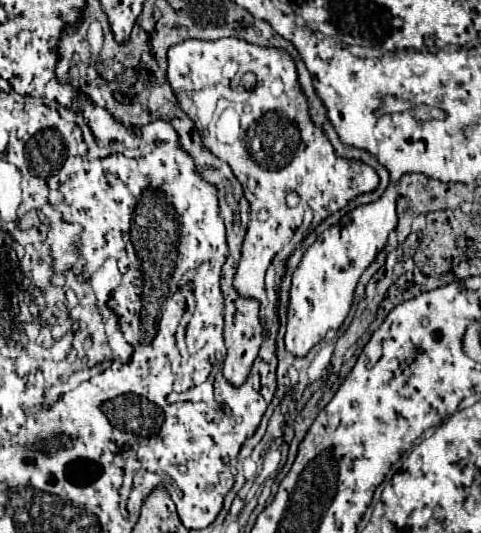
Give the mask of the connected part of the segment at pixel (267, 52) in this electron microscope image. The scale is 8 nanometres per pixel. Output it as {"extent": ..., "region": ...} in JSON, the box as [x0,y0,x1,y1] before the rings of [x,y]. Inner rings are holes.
{"extent":[167,36,379,315],"region":[[[233,36],[219,40],[185,40],[169,48],[167,76],[175,94],[179,96],[181,108],[193,120],[195,106],[187,96],[189,92],[197,92],[215,84],[223,84],[233,90],[233,100],[221,98],[217,102],[213,122],[207,128],[201,126],[201,136],[203,142],[207,142],[207,148],[221,160],[229,162],[233,170],[241,170],[245,150],[245,196],[251,204],[251,220],[233,284],[241,296],[259,300],[261,315],[267,302],[267,268],[271,266],[275,254],[293,238],[295,230],[299,228],[307,210],[303,202],[307,202],[309,208],[315,212],[315,222],[319,226],[321,220],[347,206],[349,200],[353,200],[357,194],[373,192],[379,184],[379,176],[371,166],[367,166],[361,160],[351,162],[347,158],[335,156],[329,138],[309,116],[307,96],[303,94],[297,80],[297,66],[291,54],[283,48],[257,46]],[[229,60],[237,60],[239,64],[239,72],[233,80],[227,80],[221,74],[223,66]],[[245,72],[253,72],[257,76],[257,84],[253,90],[245,90],[239,82]],[[225,108],[233,108],[241,120],[241,134],[235,144],[221,142],[217,134],[217,122]],[[287,192],[299,196],[299,204],[295,208],[287,206]]]}

